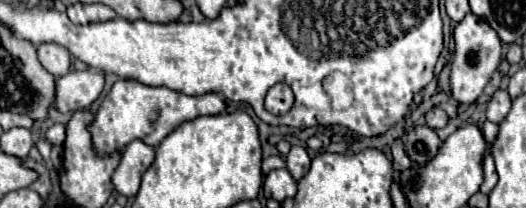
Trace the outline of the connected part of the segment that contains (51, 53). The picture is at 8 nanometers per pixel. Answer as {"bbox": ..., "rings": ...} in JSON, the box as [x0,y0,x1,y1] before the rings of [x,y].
{"bbox":[38,44,70,78],"rings":[[[40,44],[38,46],[38,60],[40,64],[52,72],[52,76],[60,78],[68,74],[70,70],[70,52],[66,48],[60,48],[60,44]]]}

